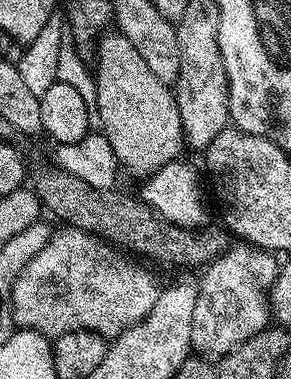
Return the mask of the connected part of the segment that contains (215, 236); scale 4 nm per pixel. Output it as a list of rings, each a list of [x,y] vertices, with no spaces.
[[[43,163],[33,166],[29,171],[31,188],[41,200],[42,206],[49,210],[66,226],[87,230],[109,241],[114,246],[128,252],[145,255],[155,261],[177,267],[204,267],[210,261],[230,248],[231,237],[224,228],[195,229],[180,228],[172,222],[164,220],[138,196],[119,191],[118,188],[93,188],[83,179],[63,171],[56,165]]]

